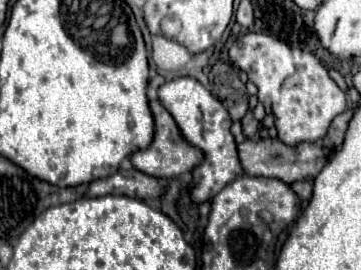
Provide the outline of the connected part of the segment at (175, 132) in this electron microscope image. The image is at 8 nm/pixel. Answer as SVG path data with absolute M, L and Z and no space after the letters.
M151 101L149 105L151 105L153 117L155 117L155 137L153 137L153 143L147 149L135 151L131 155L133 165L143 173L153 175L153 177L161 177L161 179L171 179L171 177L177 177L181 173L191 173L203 161L201 149L197 149L195 145L189 145L189 141L185 141L185 137L181 137L177 123L173 121L169 111L159 101Z

